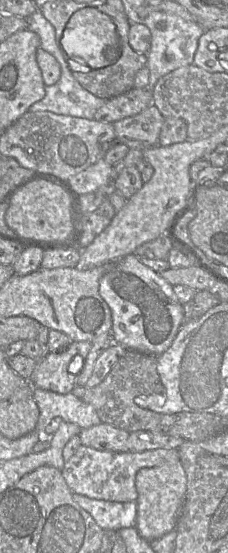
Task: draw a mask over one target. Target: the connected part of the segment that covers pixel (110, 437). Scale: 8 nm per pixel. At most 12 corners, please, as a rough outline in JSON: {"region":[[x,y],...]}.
{"region":[[100,423],[81,429],[81,443],[128,452],[129,432]]}

